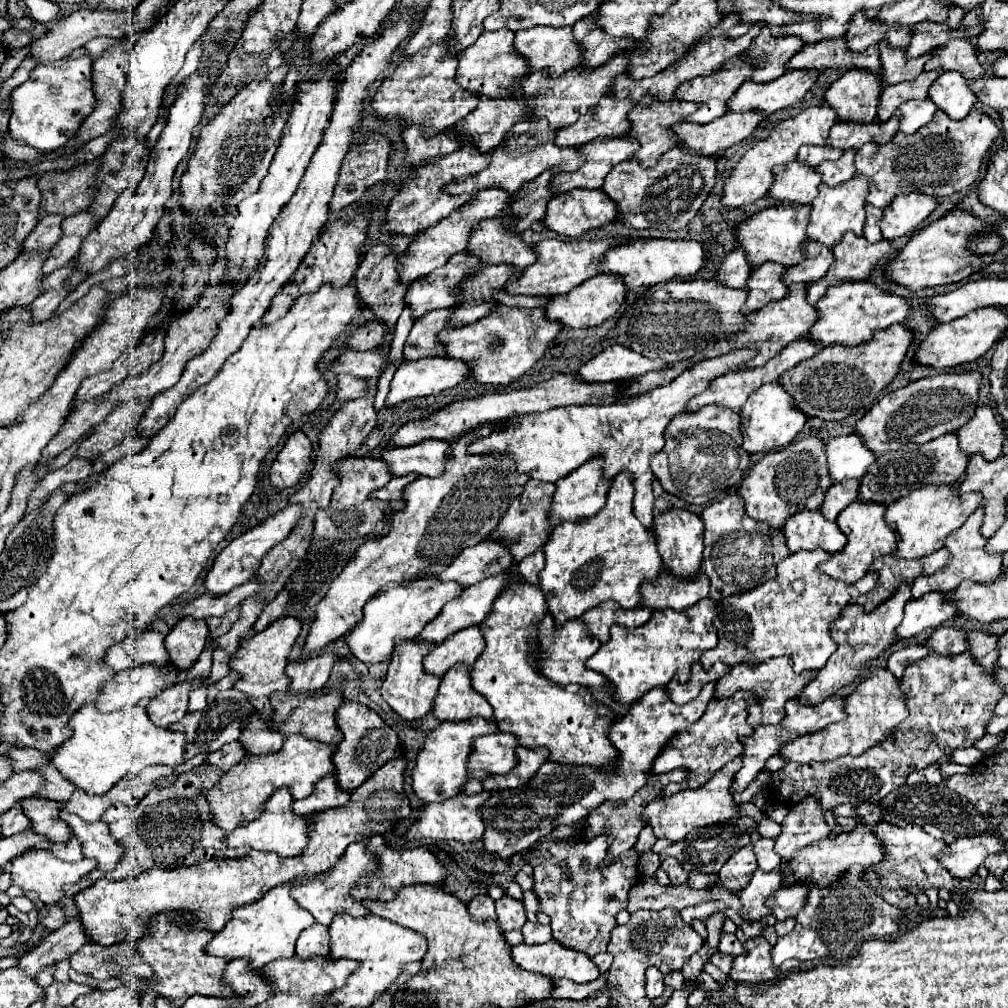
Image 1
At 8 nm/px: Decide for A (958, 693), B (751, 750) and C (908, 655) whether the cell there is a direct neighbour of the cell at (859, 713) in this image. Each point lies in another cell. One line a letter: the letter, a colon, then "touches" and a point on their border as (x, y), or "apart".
A: touches (870, 747)
B: touches (819, 730)
C: touches (892, 673)

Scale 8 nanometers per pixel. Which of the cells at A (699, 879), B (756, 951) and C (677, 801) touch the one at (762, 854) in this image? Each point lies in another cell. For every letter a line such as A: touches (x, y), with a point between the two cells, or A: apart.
A: apart
B: apart
C: apart

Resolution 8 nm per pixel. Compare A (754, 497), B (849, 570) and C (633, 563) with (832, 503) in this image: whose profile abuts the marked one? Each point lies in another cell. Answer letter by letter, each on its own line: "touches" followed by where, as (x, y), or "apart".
A: touches (824, 495)
B: touches (845, 507)
C: apart

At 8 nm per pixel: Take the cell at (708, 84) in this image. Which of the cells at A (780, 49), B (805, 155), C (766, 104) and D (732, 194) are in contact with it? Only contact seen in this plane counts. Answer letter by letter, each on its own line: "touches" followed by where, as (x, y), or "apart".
A: touches (751, 66)
B: apart
C: touches (733, 94)
D: apart

